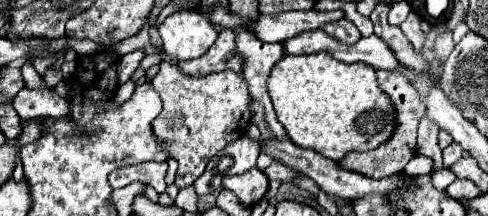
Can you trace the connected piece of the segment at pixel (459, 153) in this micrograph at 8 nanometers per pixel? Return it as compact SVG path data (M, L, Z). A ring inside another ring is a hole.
M451 143L447 149L443 149L443 165L445 167L451 167L453 161L457 161L461 157L463 157L463 149L457 143Z

